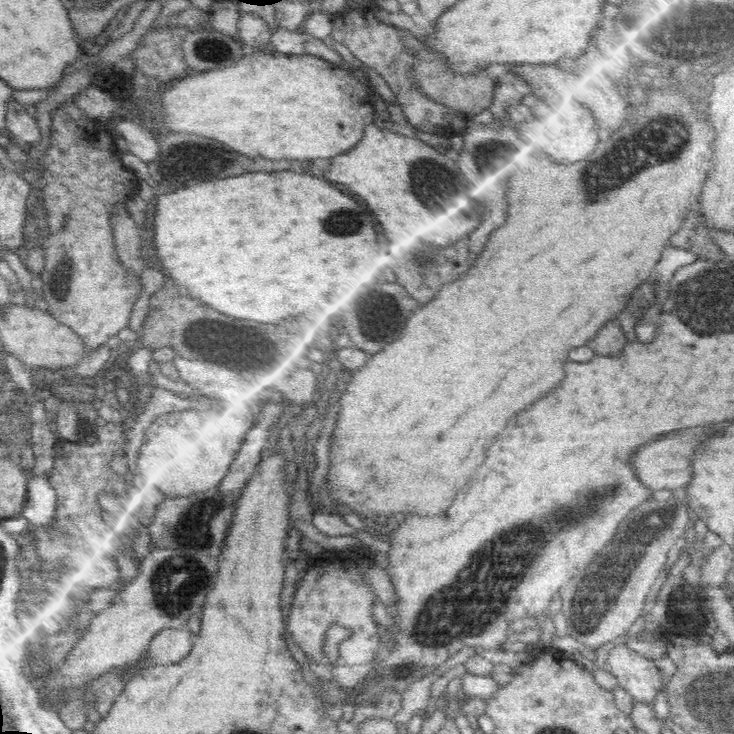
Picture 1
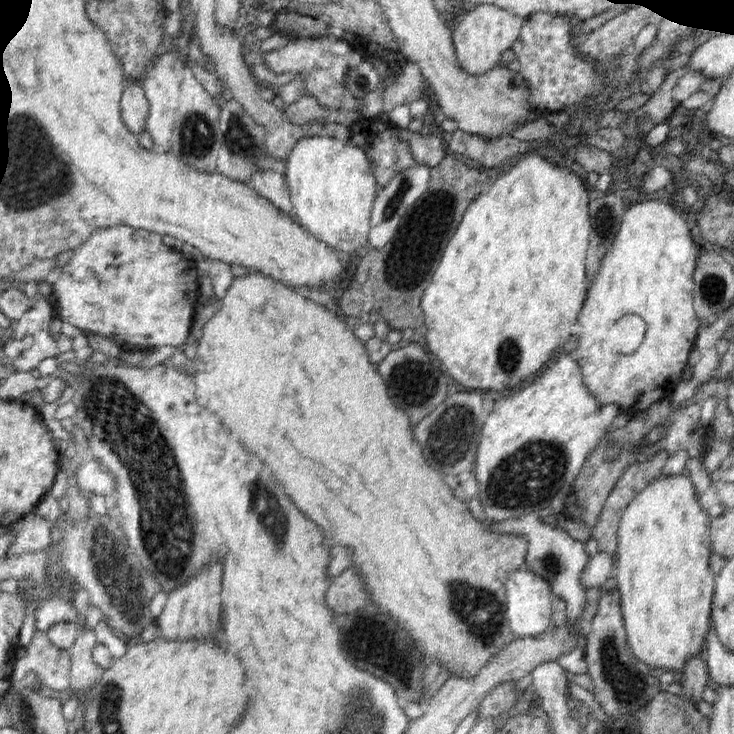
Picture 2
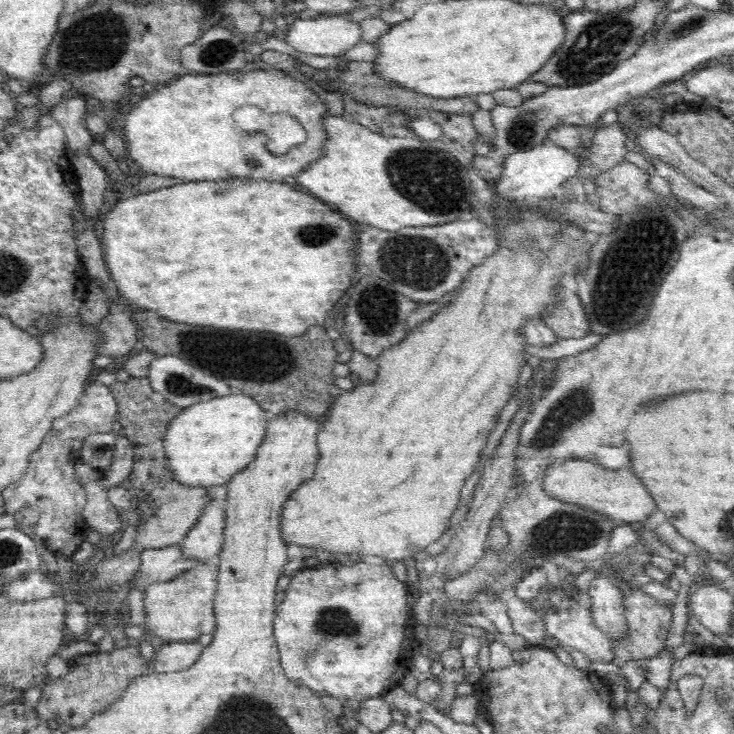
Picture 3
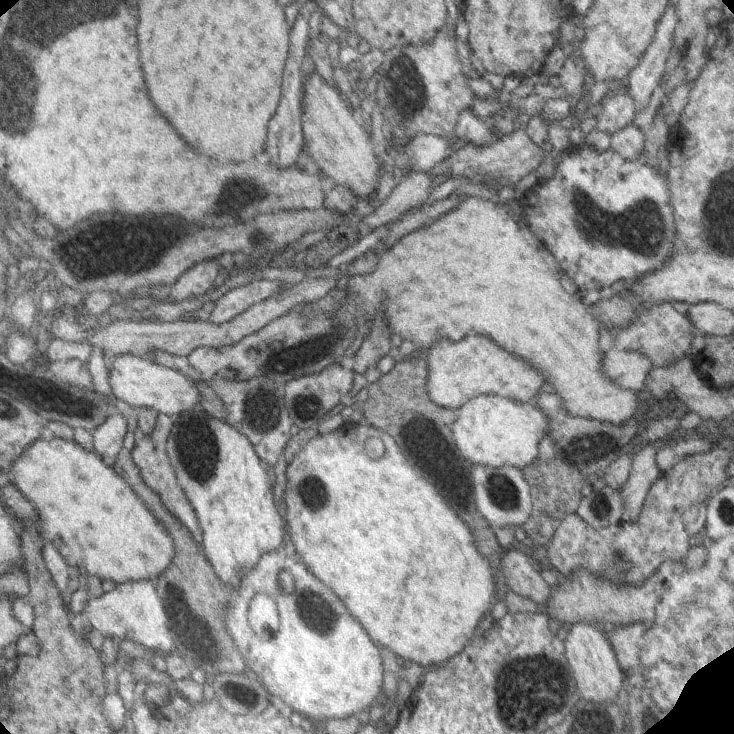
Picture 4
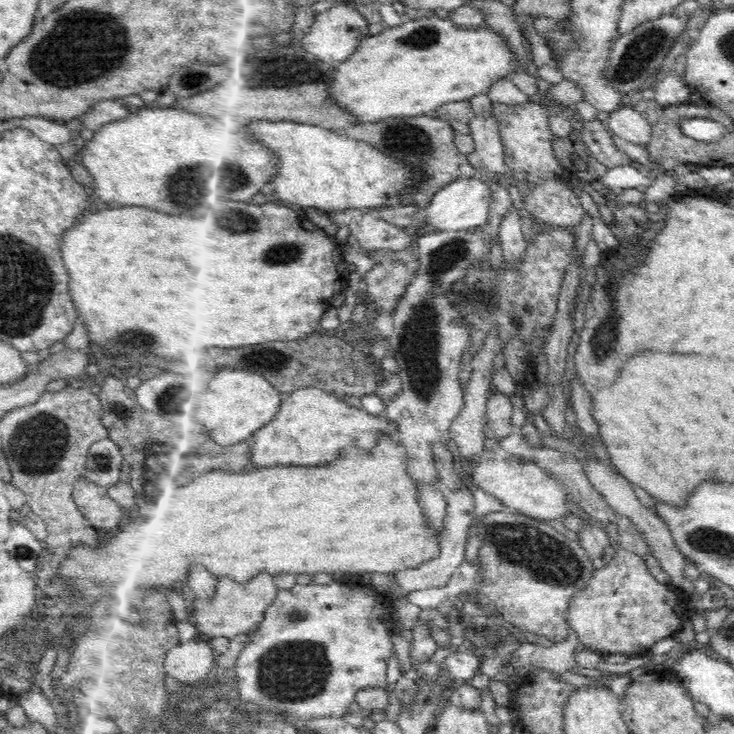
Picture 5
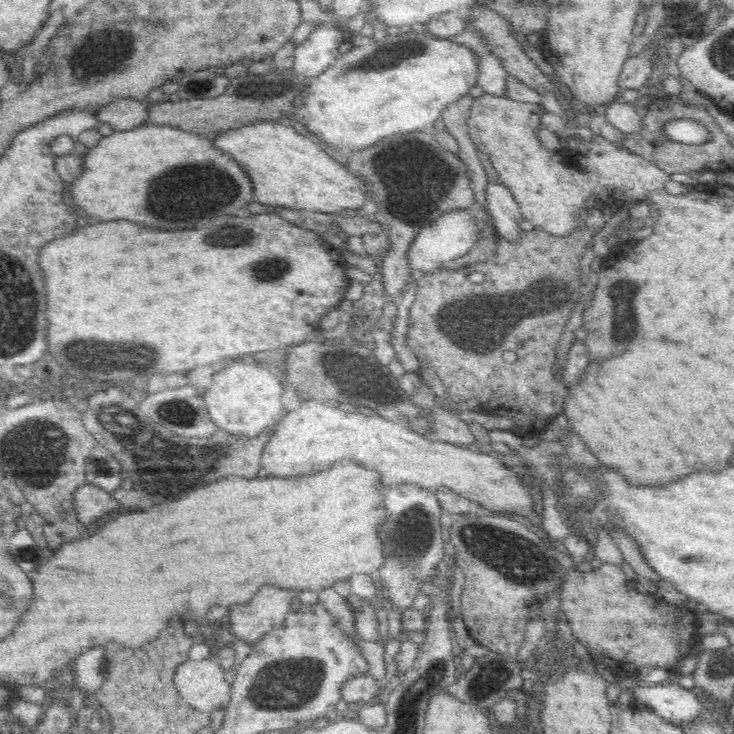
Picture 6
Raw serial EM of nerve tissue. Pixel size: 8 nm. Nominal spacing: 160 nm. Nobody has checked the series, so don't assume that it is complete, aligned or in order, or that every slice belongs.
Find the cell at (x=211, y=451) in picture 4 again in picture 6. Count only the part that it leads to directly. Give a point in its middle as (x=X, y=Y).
(x=289, y=171)

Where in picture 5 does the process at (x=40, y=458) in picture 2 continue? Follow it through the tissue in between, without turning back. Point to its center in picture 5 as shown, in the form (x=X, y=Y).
(x=543, y=701)

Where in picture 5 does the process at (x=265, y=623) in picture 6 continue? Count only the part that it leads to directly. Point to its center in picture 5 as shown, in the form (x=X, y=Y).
(x=237, y=608)

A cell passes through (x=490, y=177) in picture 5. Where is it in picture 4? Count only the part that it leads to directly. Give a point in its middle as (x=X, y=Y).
(x=109, y=436)

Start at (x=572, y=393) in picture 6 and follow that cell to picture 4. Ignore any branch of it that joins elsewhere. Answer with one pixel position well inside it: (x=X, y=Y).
(x=213, y=60)

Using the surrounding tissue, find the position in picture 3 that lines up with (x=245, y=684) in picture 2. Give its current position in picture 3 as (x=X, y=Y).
(x=697, y=414)

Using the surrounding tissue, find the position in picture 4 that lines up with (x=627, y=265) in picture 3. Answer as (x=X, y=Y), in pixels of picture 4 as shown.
(x=121, y=248)

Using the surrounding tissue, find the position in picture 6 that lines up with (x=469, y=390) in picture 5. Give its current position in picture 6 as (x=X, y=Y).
(x=461, y=400)

